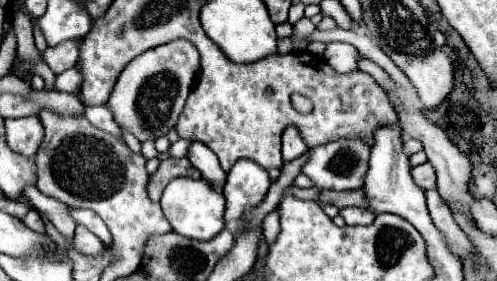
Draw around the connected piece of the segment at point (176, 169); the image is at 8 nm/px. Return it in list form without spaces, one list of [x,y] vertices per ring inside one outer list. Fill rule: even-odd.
[[[170,157],[170,159],[162,161],[158,171],[154,175],[150,175],[150,183],[148,183],[150,199],[152,201],[160,201],[160,195],[162,195],[164,187],[174,177],[194,177],[194,179],[200,179],[200,171],[194,169],[186,157],[182,157],[182,159],[172,159]]]

